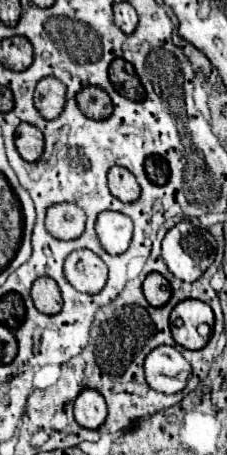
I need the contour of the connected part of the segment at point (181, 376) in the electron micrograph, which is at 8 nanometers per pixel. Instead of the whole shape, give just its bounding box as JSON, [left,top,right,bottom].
[145,346,189,392]

